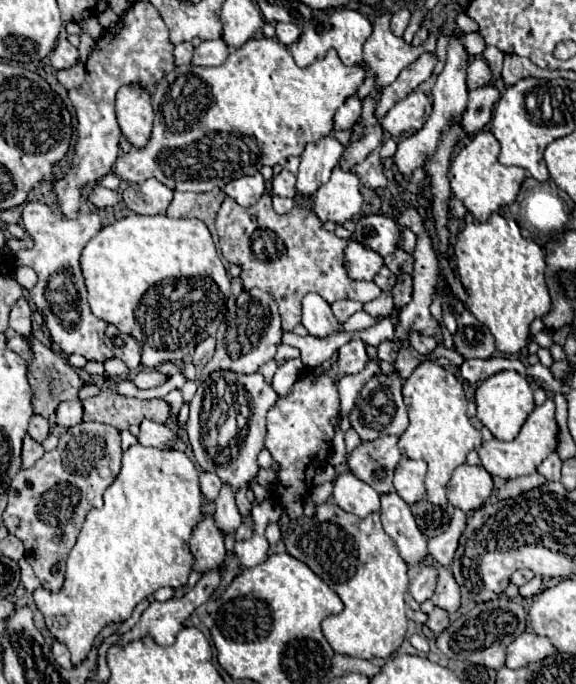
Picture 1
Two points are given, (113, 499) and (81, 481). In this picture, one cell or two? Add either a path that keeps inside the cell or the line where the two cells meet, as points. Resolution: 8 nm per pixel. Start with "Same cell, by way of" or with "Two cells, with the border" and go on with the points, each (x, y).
Two cells, with the border (76, 541), (88, 513), (92, 509), (103, 507), (104, 491), (114, 483), (118, 473), (120, 473), (123, 451)

